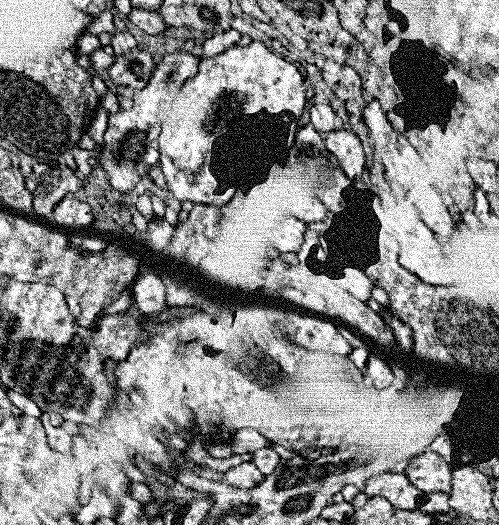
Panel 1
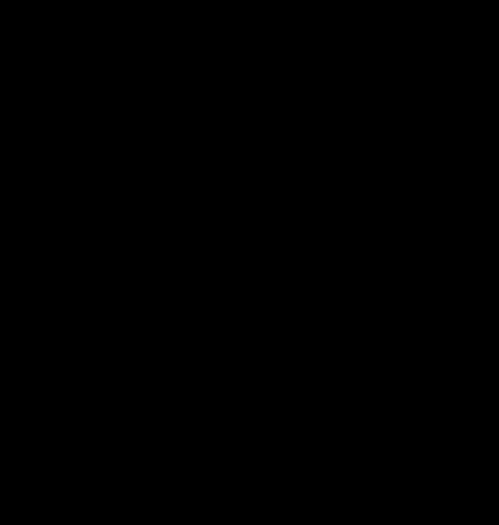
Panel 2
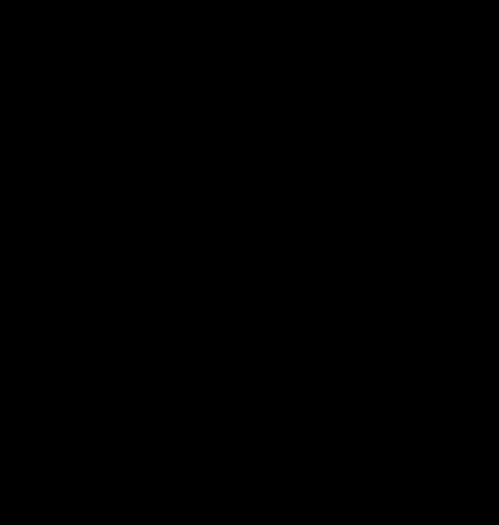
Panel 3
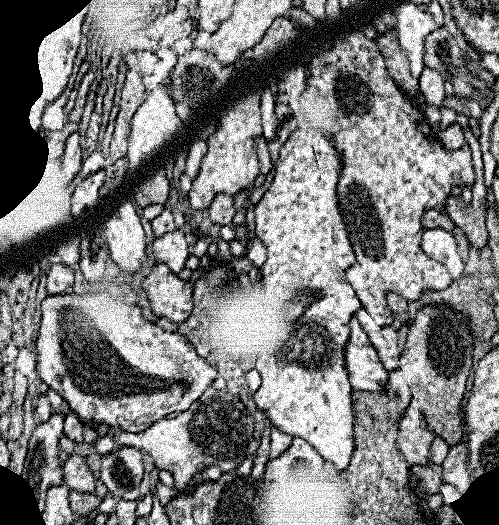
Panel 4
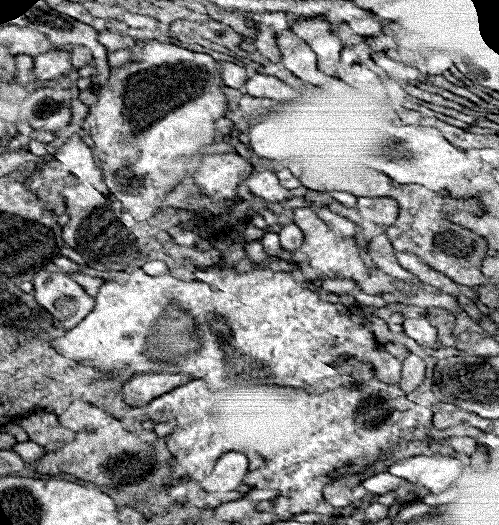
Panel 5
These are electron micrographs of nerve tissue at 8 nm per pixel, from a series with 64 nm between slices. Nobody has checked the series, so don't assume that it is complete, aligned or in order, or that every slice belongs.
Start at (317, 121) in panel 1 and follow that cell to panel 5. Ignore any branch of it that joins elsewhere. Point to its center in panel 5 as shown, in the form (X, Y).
(233, 76)

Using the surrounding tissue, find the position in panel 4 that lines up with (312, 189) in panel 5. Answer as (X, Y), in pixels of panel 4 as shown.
(169, 190)

